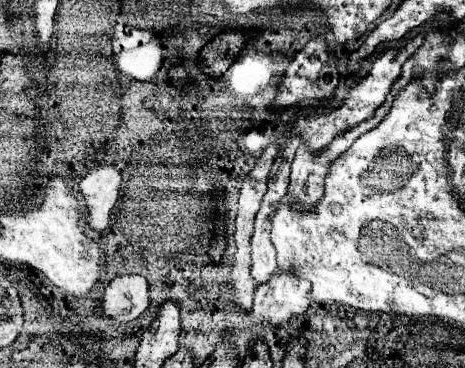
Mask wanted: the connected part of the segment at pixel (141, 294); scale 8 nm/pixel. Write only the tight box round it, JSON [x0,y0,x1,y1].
[100,275,148,323]

